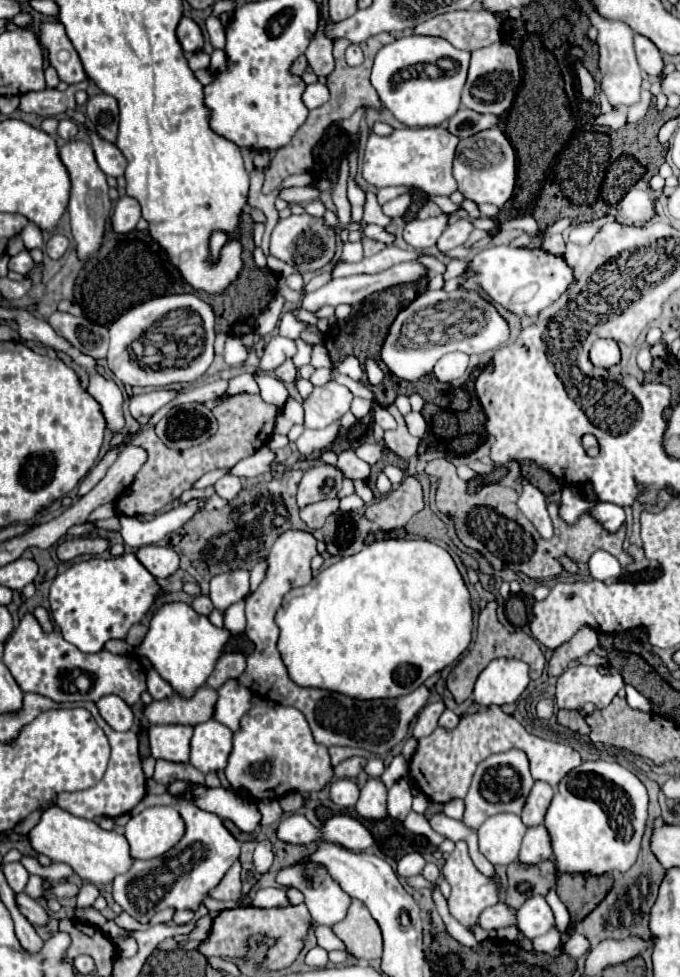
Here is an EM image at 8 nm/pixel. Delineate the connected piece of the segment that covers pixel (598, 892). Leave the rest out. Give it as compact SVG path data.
M563 874L557 880L557 896L567 906L567 910L593 910L601 904L605 894L611 890L611 874L603 876L583 876L583 874Z

